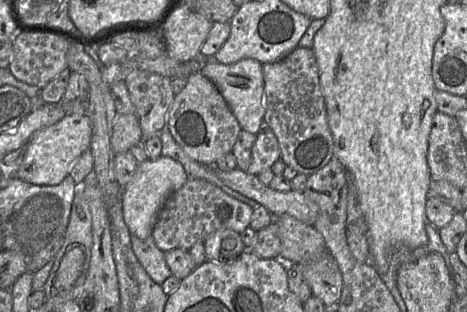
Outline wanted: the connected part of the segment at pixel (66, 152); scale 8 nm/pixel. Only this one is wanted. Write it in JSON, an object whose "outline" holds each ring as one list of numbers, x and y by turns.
{"outline":[[88,114,66,115,54,125,36,132,29,141,16,177,33,185,55,186,60,184,74,162,88,149,92,137,92,122]]}

